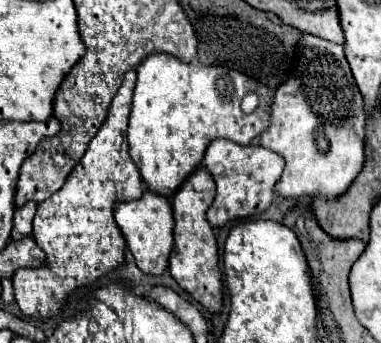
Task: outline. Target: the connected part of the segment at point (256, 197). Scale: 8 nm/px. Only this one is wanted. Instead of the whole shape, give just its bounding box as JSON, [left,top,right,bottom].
[202,139,284,227]

